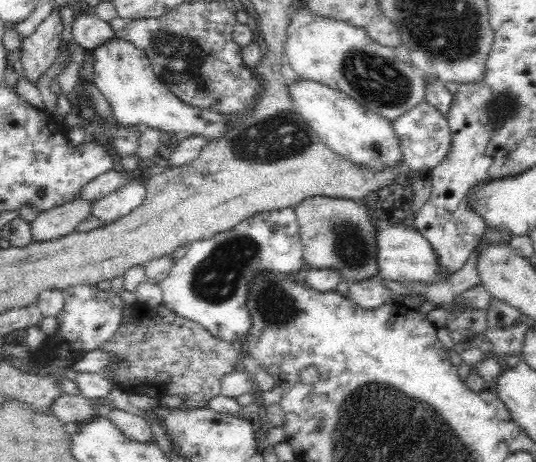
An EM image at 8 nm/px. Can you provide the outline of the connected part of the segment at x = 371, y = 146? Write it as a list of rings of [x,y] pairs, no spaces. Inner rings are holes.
[[[299,77],[288,84],[288,94],[293,102],[294,112],[308,124],[325,146],[339,153],[342,158],[372,170],[381,170],[397,162],[403,163],[399,141],[391,122],[361,106],[339,89]]]

